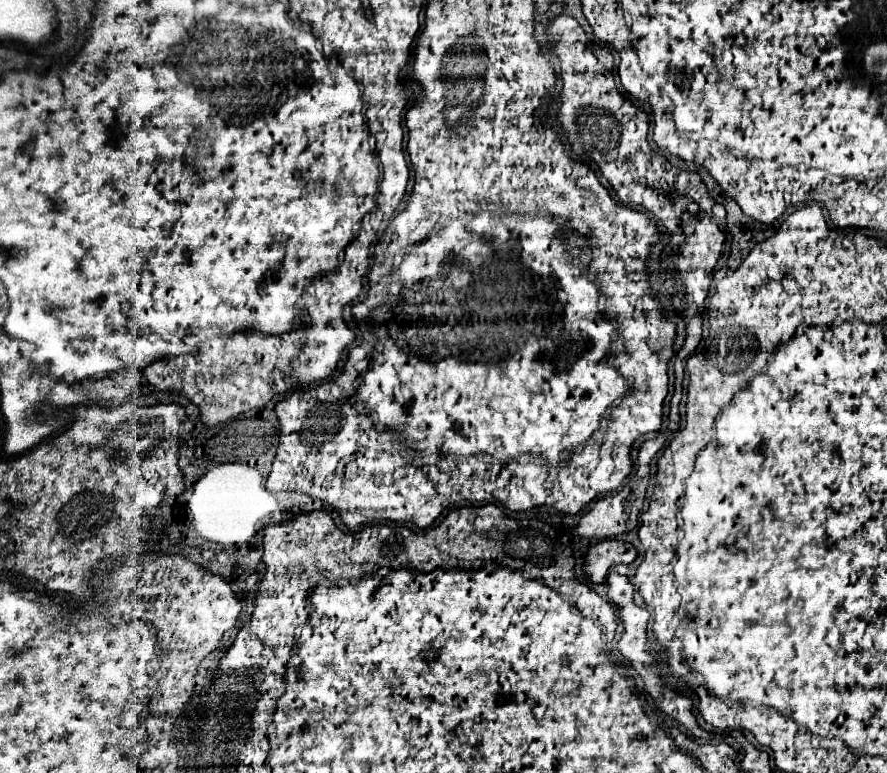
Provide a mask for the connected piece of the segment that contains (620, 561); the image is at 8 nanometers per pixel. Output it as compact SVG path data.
M605 539L589 549L583 569L591 583L605 583L609 569L617 565L629 565L637 555L639 551L631 543L625 543L621 539Z

